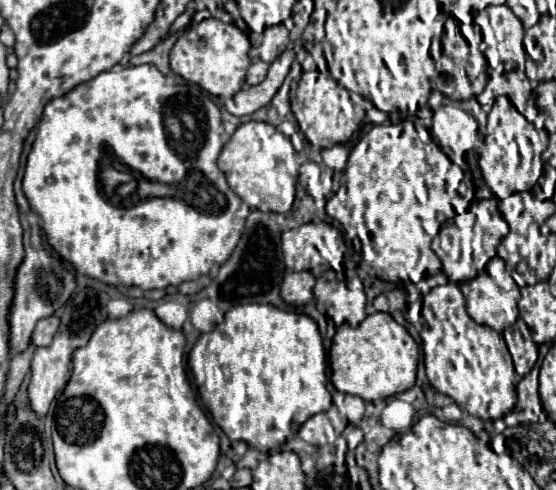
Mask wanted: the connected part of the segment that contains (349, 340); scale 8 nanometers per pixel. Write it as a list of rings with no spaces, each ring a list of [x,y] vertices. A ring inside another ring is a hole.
[[[370,314],[356,327],[342,324],[337,328],[332,343],[336,343],[330,350],[332,384],[344,394],[354,394],[366,402],[374,402],[400,394],[416,382],[419,346],[390,314]]]

